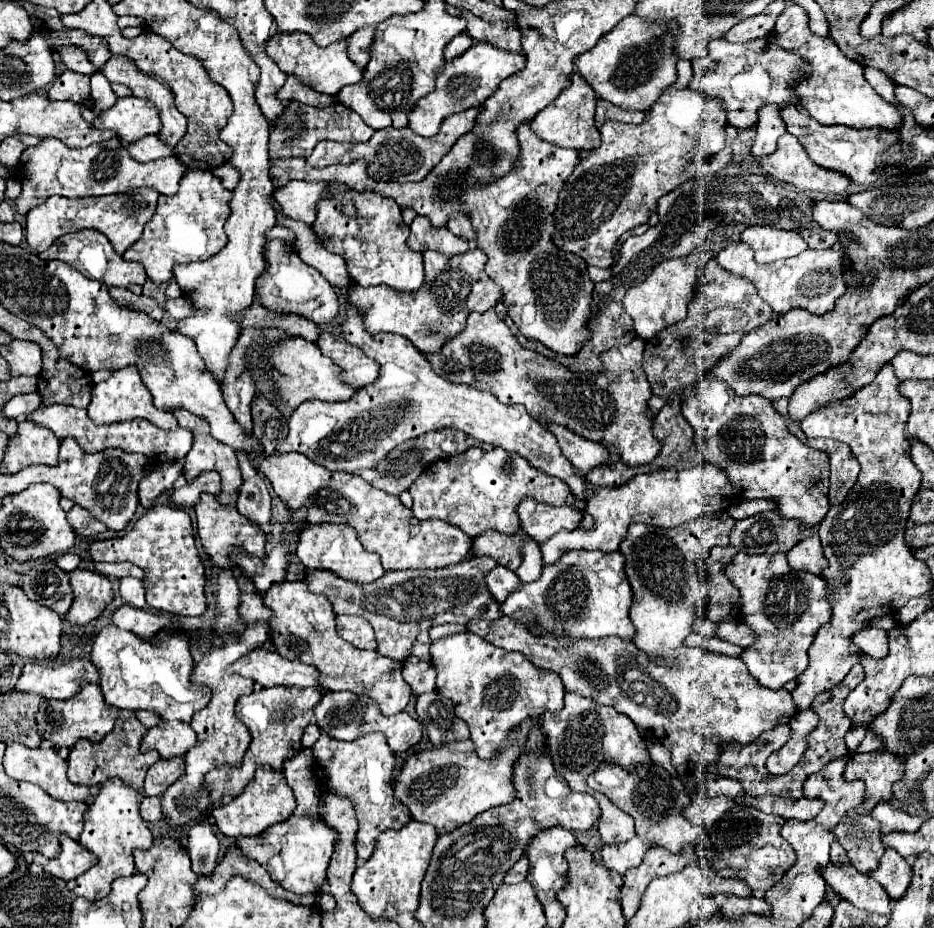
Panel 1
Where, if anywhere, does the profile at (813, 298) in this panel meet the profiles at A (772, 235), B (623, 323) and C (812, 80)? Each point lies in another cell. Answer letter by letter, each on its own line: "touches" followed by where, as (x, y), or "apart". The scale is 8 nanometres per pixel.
A: touches (767, 262)
B: touches (821, 248)
C: apart

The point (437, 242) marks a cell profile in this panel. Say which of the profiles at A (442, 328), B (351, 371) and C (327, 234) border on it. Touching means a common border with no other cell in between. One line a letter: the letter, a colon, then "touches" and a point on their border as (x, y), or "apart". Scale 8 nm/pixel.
A: touches (445, 252)
B: apart
C: touches (409, 246)

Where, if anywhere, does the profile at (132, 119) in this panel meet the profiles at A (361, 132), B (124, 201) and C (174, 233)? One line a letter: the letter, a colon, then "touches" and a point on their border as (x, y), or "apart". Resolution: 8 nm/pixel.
A: apart
B: apart
C: apart

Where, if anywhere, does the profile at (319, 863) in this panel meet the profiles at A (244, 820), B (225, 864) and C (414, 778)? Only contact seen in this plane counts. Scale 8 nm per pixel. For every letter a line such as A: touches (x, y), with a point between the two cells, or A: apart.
A: touches (263, 831)
B: touches (269, 874)
C: apart

